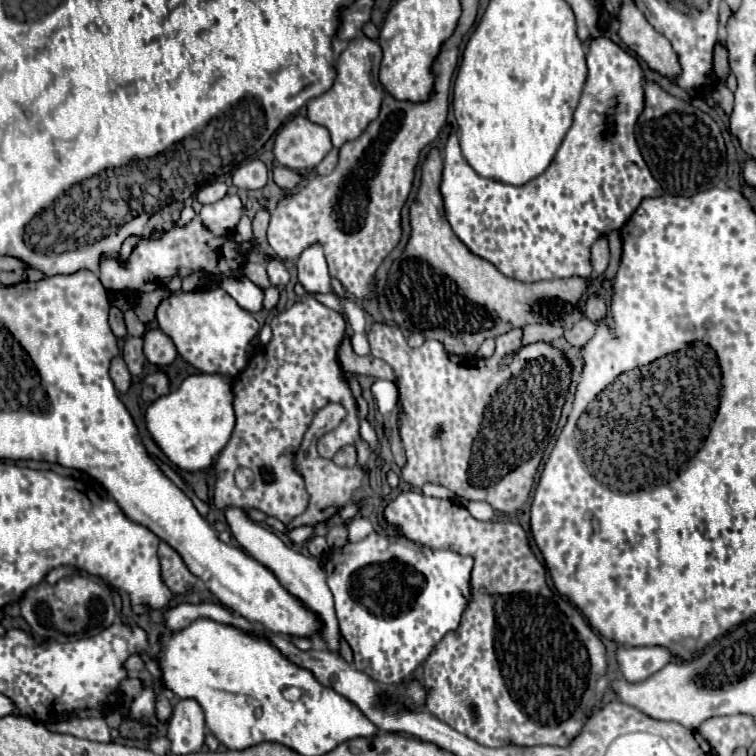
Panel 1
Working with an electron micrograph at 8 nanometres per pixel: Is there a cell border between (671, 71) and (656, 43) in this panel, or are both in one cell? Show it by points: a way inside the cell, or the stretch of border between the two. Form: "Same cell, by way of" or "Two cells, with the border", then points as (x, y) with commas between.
Same cell, by way of (665, 55)

